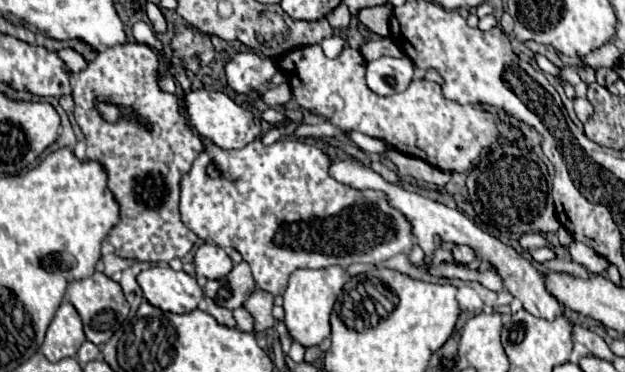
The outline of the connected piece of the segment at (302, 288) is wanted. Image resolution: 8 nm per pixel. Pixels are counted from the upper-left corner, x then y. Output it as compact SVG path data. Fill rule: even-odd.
M324 267L324 269L296 269L290 275L288 289L284 293L284 323L292 333L292 339L304 347L318 345L322 339L330 337L330 313L332 305L348 281L344 267Z

